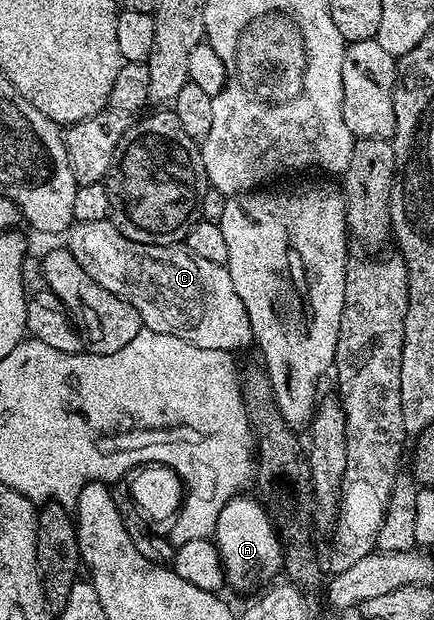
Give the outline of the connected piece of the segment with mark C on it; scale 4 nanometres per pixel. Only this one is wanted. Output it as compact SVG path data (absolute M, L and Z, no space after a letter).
M80 221L68 230L70 253L112 295L120 295L136 307L145 328L176 335L189 345L219 349L233 354L234 349L251 348L252 323L236 287L232 287L225 265L208 263L181 244L149 245L128 239L114 222Z

